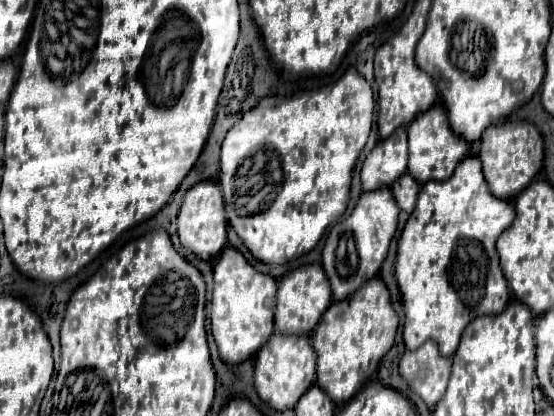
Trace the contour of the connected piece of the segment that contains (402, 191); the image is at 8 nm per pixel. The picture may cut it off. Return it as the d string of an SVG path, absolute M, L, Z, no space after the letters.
M407 173L403 177L399 177L393 185L391 185L393 197L397 199L397 205L401 207L401 211L411 213L415 203L417 203L417 195L419 195L419 183Z

